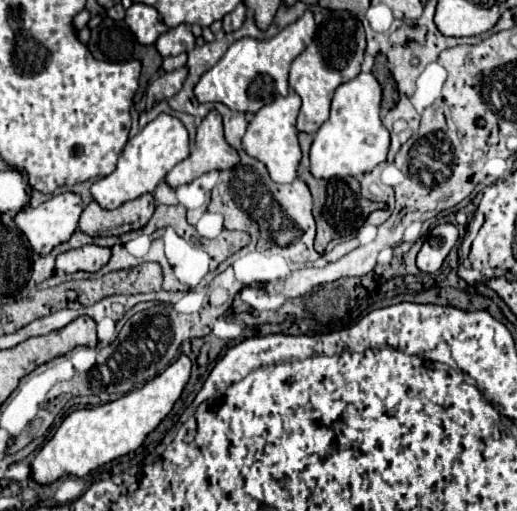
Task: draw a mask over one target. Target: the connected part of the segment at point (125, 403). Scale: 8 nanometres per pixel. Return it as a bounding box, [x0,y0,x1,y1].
[32,355,190,483]

